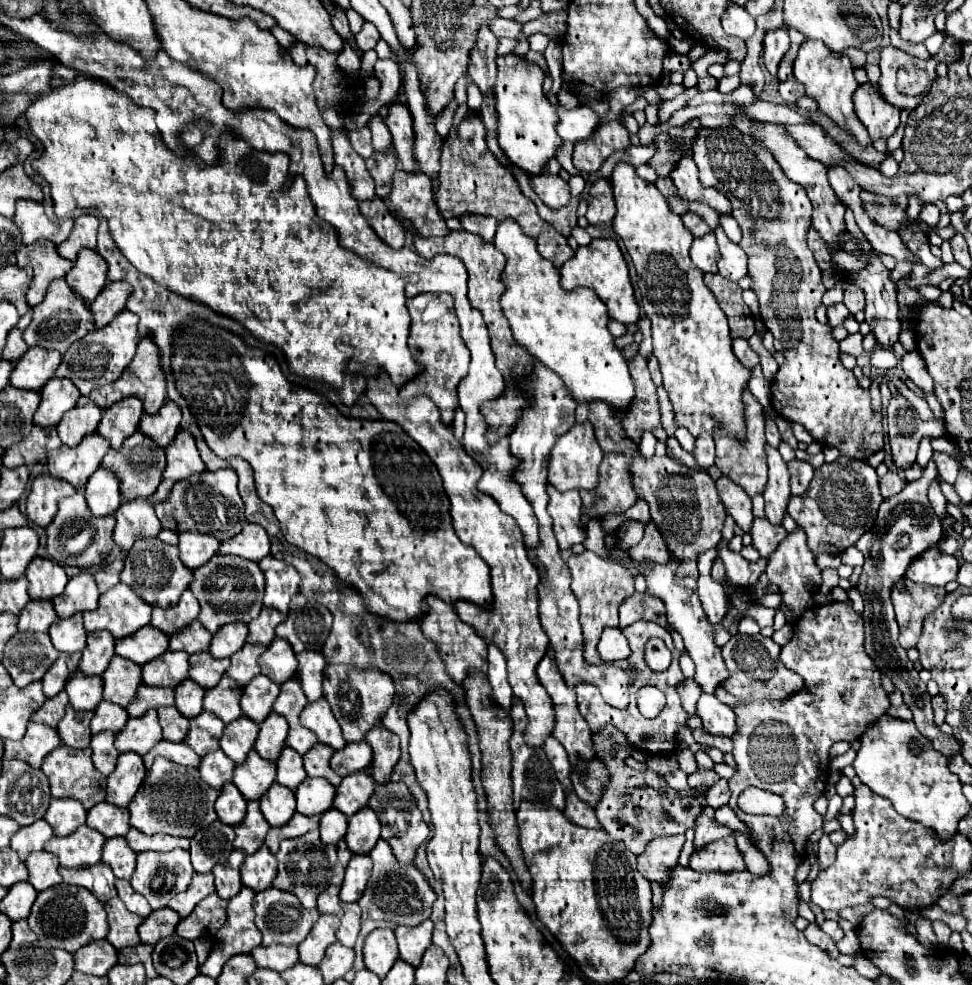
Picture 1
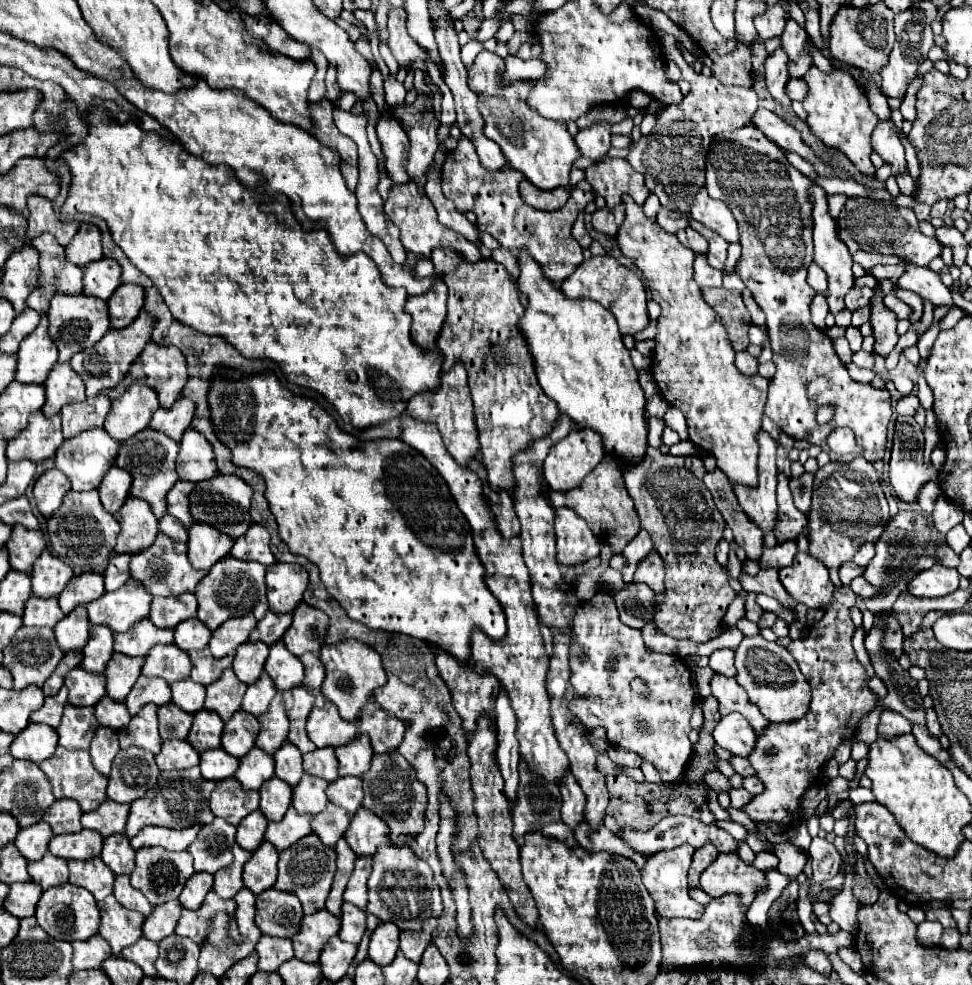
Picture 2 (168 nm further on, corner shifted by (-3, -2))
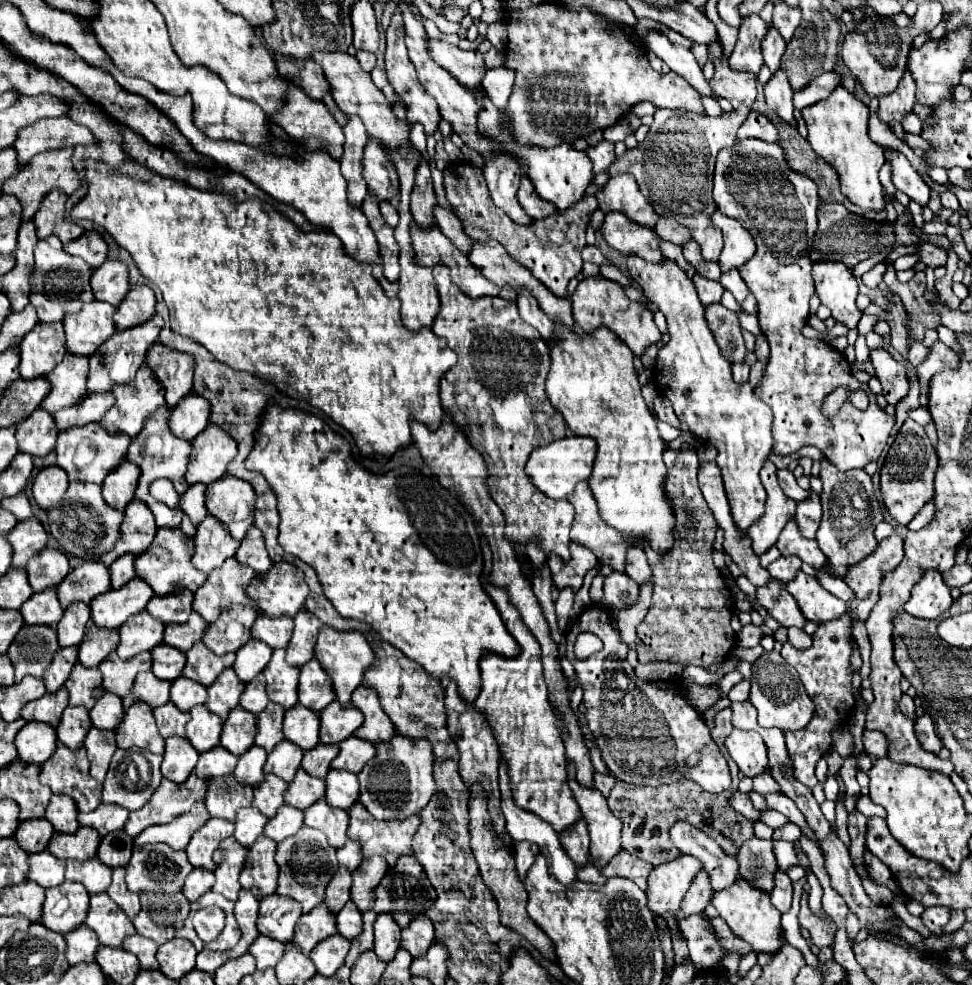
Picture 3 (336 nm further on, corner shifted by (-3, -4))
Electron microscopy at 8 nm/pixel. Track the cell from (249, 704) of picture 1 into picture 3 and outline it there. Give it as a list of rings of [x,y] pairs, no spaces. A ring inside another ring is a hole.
[[[256,676],[252,682],[246,684],[244,694],[240,696],[240,706],[252,714],[258,714],[260,710],[264,710],[264,706],[268,704],[268,694],[266,694],[266,682],[264,676]]]

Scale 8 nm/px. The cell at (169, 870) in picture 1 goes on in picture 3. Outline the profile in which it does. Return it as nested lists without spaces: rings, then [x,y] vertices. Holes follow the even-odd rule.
[[[144,844],[136,846],[132,852],[132,860],[126,866],[126,884],[130,892],[180,892],[186,876],[192,872],[192,864],[186,858],[184,850],[172,850],[164,844]]]

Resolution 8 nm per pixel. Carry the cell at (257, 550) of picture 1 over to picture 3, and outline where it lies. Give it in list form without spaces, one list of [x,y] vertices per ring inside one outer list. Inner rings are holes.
[[[252,526],[246,534],[246,538],[240,542],[240,548],[234,556],[240,564],[252,566],[258,574],[264,574],[264,570],[272,568],[272,560],[264,548],[264,538],[256,526]]]

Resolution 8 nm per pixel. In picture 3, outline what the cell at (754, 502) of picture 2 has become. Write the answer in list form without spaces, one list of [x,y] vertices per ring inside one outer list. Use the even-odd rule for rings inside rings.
[[[770,460],[764,462],[760,470],[760,478],[768,494],[766,512],[748,528],[748,536],[752,538],[752,548],[756,554],[764,554],[770,546],[776,544],[776,538],[780,536],[786,520],[794,516],[794,508],[796,508],[796,502],[790,500],[778,486],[776,466]]]

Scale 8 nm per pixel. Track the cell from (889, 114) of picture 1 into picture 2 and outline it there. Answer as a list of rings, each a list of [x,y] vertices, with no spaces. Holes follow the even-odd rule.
[[[880,122],[876,126],[872,134],[872,148],[882,156],[886,164],[892,166],[892,176],[900,176],[906,172],[908,164],[904,158],[904,146],[892,122]]]

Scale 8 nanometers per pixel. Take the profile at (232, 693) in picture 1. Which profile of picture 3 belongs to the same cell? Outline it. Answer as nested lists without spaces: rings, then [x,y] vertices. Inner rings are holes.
[[[232,668],[224,670],[220,674],[220,678],[216,678],[216,682],[212,686],[208,686],[206,708],[226,720],[230,710],[234,710],[238,706],[238,700],[244,692],[244,686],[246,684],[236,678],[236,672]]]

